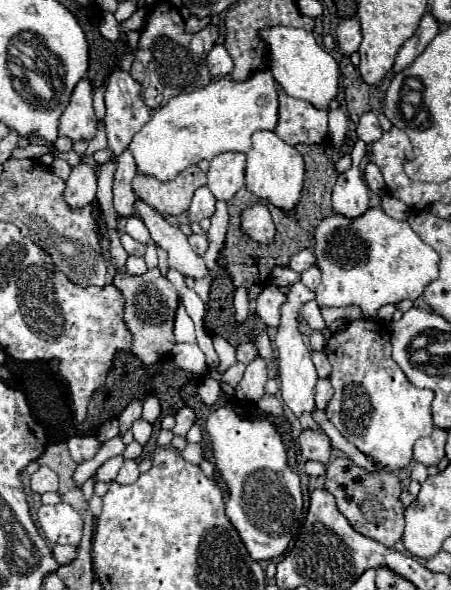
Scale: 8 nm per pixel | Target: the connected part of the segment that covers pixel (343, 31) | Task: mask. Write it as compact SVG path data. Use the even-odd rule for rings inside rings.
M344 19L336 29L336 41L342 55L352 55L362 43L360 23L356 19Z

